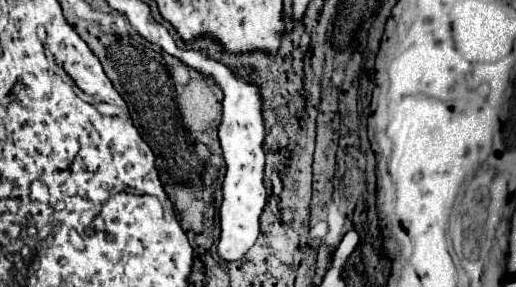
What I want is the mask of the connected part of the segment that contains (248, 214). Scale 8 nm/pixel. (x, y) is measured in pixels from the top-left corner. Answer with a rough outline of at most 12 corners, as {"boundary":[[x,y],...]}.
{"boundary":[[154,39],[222,87],[218,257],[242,259],[266,205],[262,99],[204,51]]}

